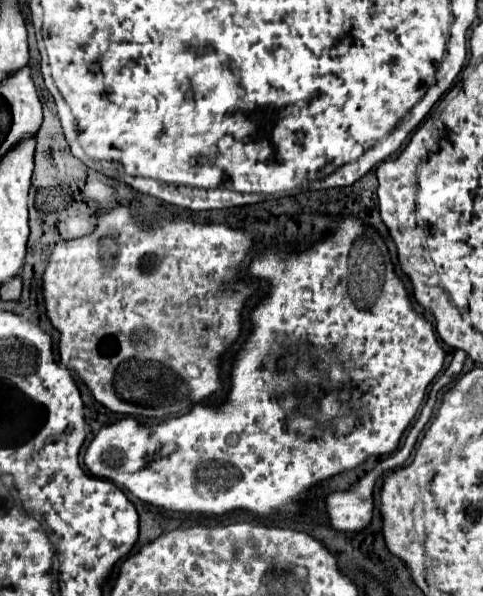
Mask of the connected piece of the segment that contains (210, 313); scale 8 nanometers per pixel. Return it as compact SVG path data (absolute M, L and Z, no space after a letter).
M115 207L109 213L99 217L99 225L91 235L65 241L53 249L51 261L45 269L43 275L43 293L45 293L45 307L47 307L47 317L51 319L51 325L61 333L59 339L59 355L61 355L61 365L67 369L75 369L87 387L91 389L93 397L105 405L107 409L123 415L133 415L141 419L161 419L165 415L173 413L183 413L187 411L193 403L207 401L213 393L221 389L219 381L219 355L229 346L237 341L242 329L241 309L245 299L257 291L257 285L243 285L239 281L237 269L247 255L251 247L251 235L243 233L239 229L229 229L221 223L191 223L191 221L163 221L161 225L149 225L143 227L137 223L127 207Z

